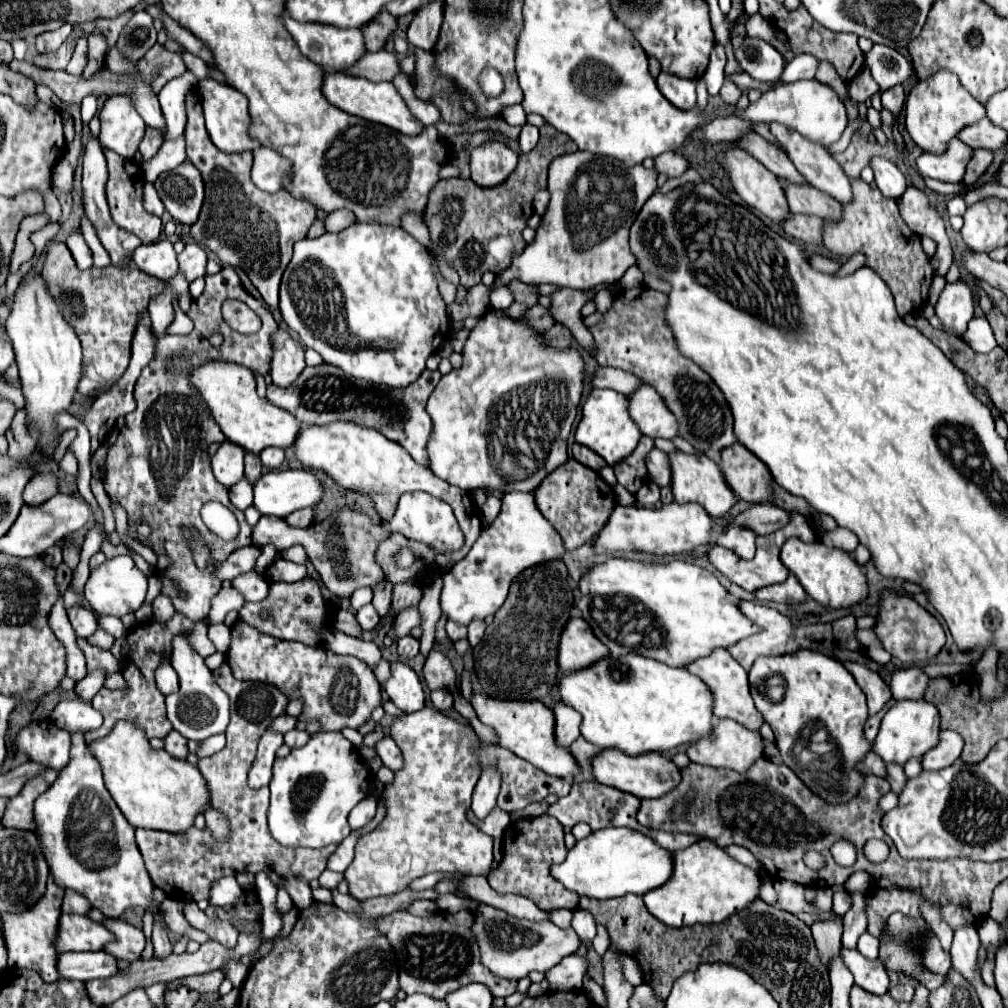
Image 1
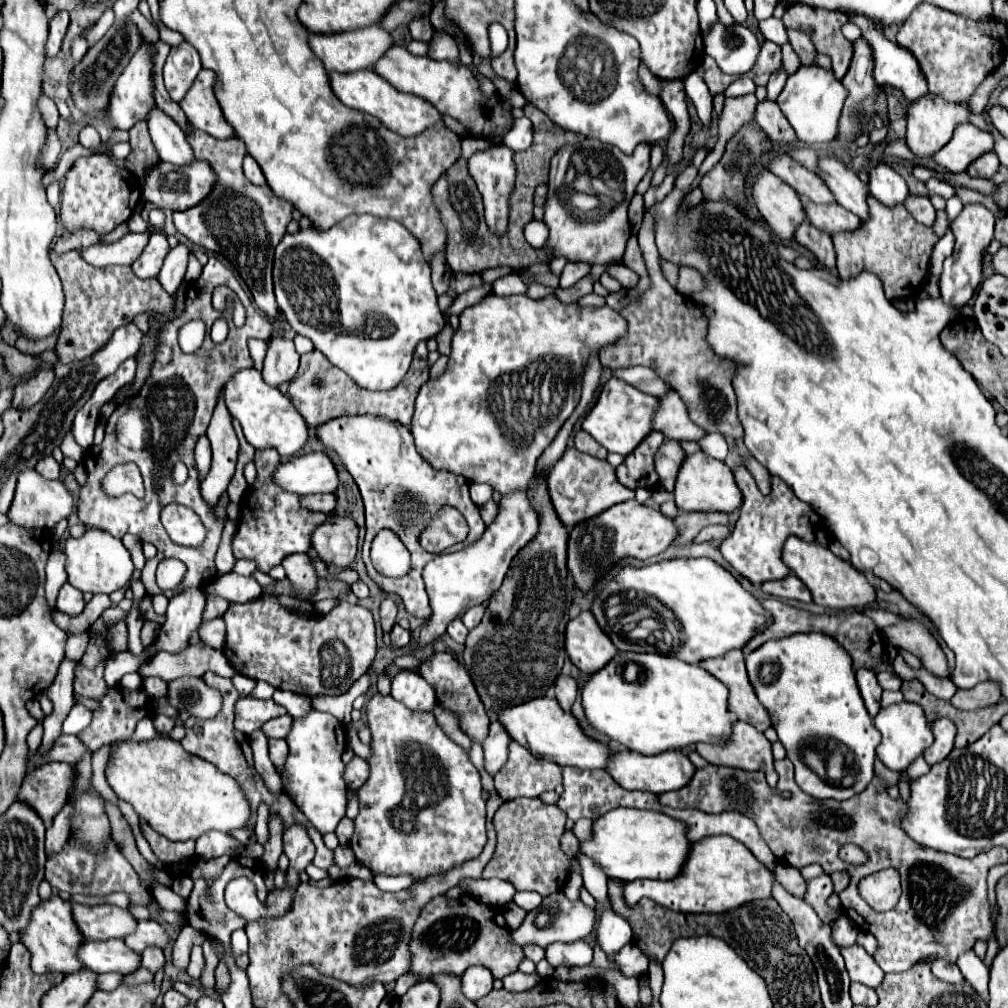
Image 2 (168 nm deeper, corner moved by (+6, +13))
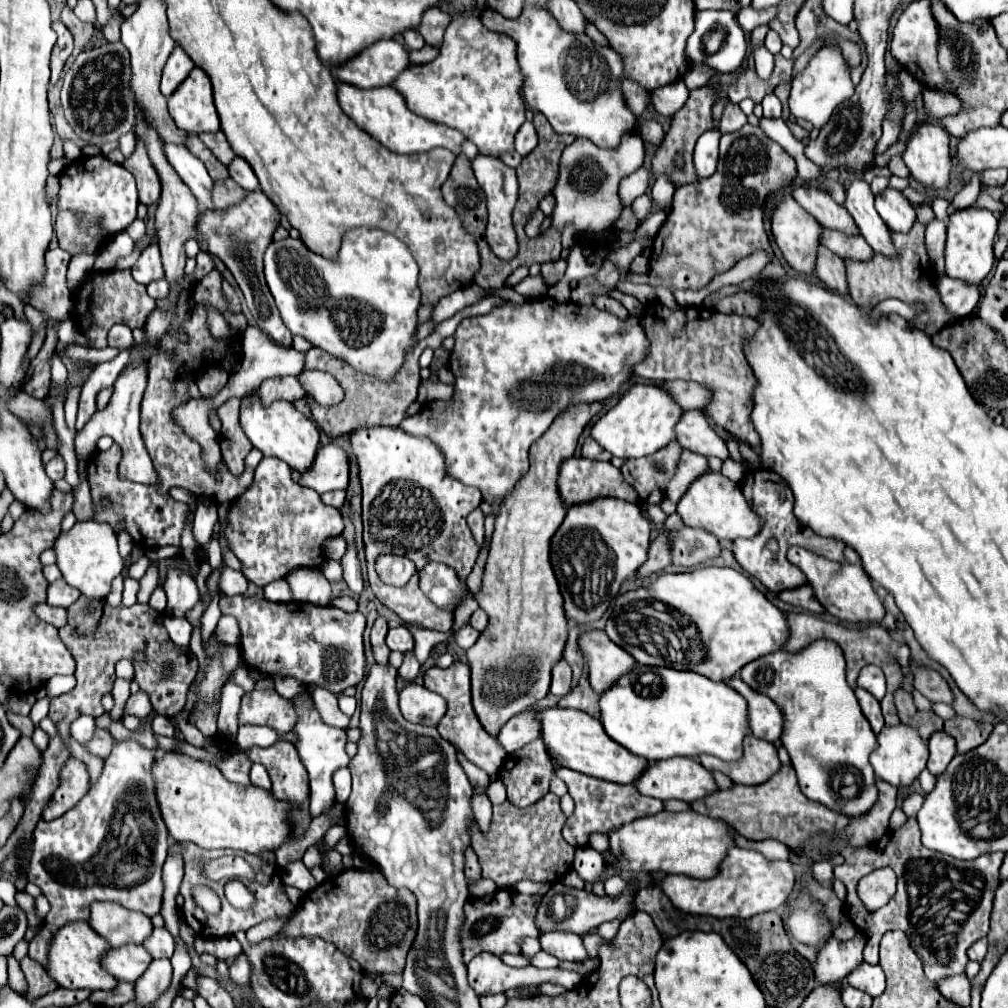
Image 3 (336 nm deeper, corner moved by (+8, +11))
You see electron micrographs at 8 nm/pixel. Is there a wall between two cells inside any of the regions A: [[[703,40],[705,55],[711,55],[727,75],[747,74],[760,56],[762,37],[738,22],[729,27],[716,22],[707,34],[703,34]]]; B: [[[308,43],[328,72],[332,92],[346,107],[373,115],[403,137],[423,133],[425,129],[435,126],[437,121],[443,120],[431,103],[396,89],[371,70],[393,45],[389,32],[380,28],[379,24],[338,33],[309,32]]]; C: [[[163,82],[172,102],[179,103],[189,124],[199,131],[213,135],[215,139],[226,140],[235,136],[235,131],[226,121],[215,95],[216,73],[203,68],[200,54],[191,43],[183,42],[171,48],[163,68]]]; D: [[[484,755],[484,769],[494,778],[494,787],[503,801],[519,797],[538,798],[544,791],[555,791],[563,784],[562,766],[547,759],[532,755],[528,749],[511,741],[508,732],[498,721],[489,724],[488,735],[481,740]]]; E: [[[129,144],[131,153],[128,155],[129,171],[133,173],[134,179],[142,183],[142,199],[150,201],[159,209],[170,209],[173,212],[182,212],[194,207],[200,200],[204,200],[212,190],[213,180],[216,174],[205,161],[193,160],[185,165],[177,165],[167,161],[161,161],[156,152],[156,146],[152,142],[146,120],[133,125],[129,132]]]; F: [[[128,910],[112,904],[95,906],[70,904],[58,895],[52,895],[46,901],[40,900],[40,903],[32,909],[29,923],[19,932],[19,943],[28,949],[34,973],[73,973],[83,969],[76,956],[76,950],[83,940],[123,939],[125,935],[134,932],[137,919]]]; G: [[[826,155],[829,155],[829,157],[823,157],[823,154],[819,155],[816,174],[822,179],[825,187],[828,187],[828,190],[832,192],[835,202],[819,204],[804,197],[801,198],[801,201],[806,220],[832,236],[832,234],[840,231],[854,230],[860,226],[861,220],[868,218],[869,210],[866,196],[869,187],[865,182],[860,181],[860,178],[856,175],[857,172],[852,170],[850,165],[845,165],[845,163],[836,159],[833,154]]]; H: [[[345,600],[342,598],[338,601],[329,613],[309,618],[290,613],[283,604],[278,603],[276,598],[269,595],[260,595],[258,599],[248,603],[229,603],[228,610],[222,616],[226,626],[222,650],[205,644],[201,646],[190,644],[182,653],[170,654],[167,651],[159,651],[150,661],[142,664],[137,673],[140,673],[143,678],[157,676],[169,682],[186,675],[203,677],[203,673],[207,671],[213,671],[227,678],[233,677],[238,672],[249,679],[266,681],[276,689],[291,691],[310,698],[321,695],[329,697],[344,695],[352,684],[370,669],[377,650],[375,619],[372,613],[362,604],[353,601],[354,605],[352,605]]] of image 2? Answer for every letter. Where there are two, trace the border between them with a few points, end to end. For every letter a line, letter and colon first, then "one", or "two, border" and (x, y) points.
A: one
B: two, border (370, 69), (363, 68), (347, 73), (336, 70), (328, 72)
C: two, border (203, 68), (195, 76), (194, 82), (179, 103)
D: two, border (511, 741), (507, 745), (506, 759), (493, 777)
E: two, border (160, 161), (153, 163), (144, 170), (142, 183)
F: two, border (71, 904), (72, 921), (83, 939)
G: two, border (835, 202), (851, 210), (860, 220)
H: two, border (222, 650), (224, 657), (236, 671)

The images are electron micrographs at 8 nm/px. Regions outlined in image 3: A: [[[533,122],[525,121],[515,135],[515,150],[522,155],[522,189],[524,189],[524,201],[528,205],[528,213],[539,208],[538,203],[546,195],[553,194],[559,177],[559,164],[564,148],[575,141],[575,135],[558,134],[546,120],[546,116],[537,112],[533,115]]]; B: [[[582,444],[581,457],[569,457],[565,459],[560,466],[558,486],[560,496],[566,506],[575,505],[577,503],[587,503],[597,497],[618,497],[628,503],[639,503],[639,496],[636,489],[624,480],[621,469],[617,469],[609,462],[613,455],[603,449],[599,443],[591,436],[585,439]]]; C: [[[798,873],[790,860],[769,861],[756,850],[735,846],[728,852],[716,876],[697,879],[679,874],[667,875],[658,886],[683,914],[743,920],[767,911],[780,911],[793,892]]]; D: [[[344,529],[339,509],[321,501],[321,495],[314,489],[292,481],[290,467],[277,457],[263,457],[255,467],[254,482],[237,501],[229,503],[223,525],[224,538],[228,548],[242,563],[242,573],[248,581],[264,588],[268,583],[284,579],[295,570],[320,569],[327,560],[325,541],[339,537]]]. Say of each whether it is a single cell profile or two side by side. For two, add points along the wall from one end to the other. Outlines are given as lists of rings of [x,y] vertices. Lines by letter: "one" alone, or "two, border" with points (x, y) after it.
A: two, border (533, 122), (538, 140), (536, 145), (523, 157)
B: two, border (581, 457), (584, 456), (608, 462)
C: one
D: one

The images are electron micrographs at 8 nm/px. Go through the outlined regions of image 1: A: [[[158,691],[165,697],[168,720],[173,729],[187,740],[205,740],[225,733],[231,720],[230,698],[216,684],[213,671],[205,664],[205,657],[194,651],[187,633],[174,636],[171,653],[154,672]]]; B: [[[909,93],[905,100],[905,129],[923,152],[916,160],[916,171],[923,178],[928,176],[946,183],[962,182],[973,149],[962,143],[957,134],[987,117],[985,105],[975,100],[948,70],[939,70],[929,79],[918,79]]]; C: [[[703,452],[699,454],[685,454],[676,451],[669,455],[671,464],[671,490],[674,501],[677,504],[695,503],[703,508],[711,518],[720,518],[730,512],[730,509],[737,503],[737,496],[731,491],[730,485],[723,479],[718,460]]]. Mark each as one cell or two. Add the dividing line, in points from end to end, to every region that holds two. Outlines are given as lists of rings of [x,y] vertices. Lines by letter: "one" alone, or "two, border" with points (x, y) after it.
A: two, border (168, 659), (177, 676), (178, 690), (164, 696)
B: two, border (956, 137), (939, 154), (928, 151), (923, 152)
C: one

